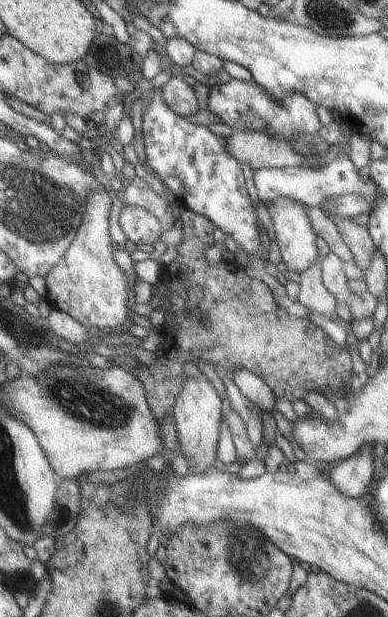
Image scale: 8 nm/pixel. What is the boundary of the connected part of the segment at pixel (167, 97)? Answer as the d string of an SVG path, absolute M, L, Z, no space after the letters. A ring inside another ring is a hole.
M172 76L172 78L163 85L161 97L165 105L174 111L177 115L187 117L195 115L198 110L197 95L195 90L188 84L186 77Z

